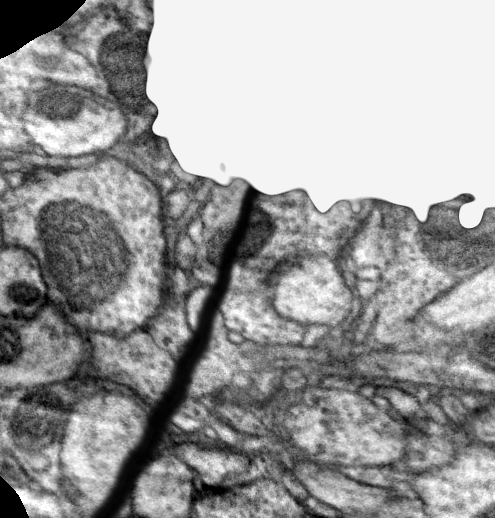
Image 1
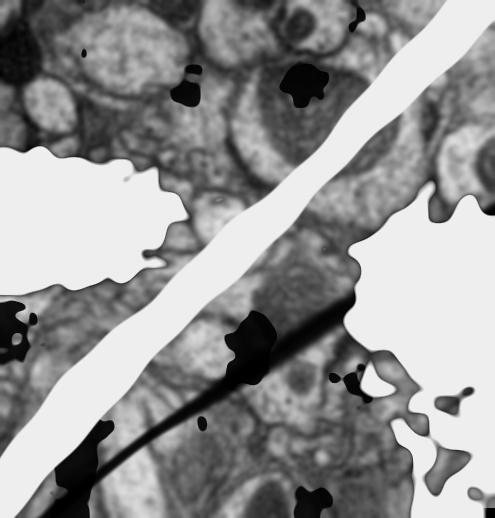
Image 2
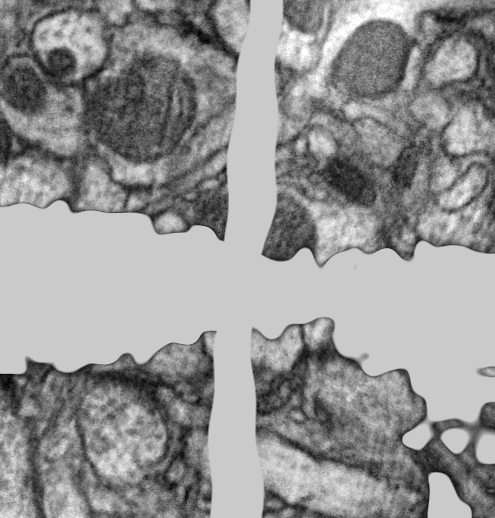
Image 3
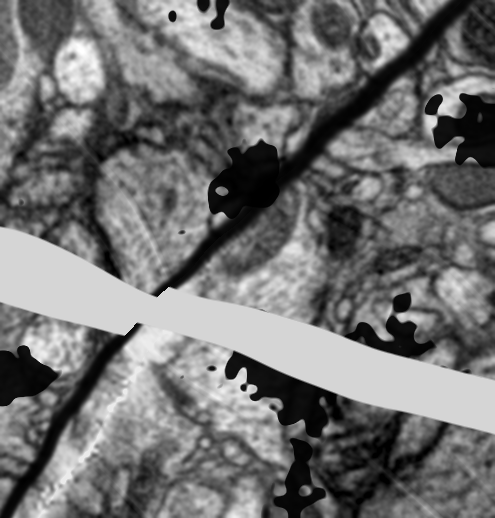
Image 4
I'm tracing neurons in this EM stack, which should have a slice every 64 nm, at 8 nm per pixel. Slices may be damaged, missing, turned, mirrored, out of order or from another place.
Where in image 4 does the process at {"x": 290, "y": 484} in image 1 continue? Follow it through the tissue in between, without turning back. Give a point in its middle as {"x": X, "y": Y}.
{"x": 33, "y": 152}

